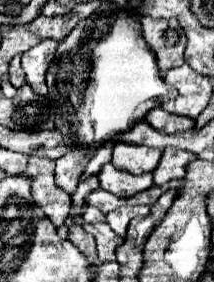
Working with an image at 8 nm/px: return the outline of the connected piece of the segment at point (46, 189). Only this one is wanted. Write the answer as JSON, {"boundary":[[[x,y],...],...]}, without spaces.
{"boundary":[[[29,157],[29,165],[21,175],[33,177],[31,191],[35,203],[43,209],[43,213],[51,219],[55,227],[61,227],[69,215],[71,195],[57,187],[53,177],[53,159],[47,157]]]}

